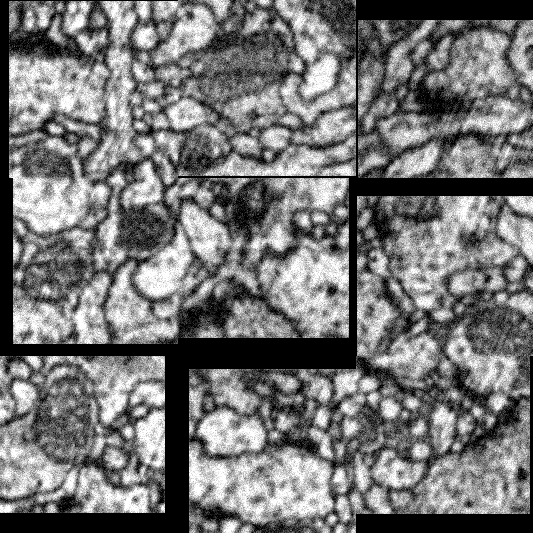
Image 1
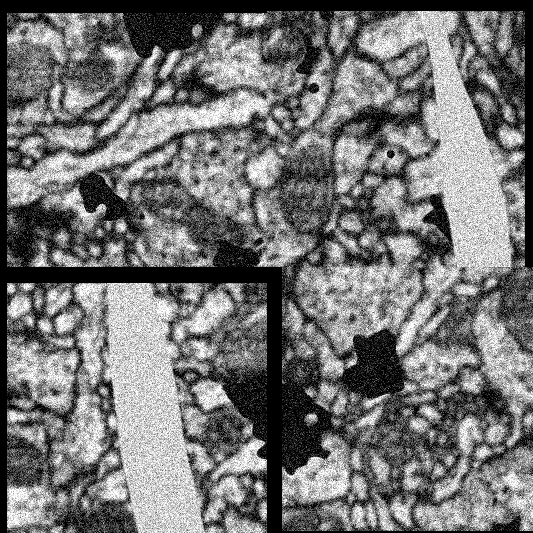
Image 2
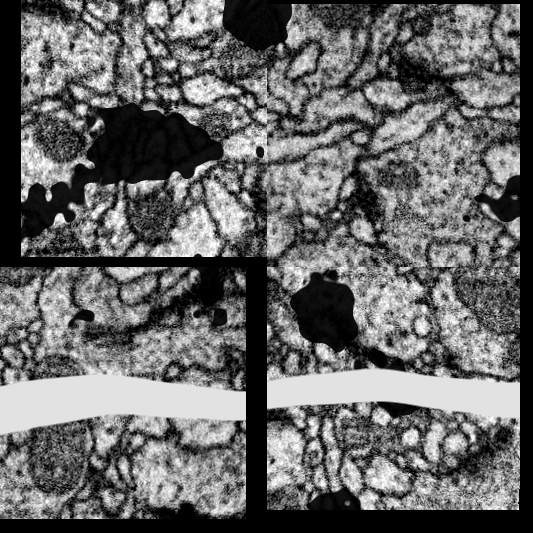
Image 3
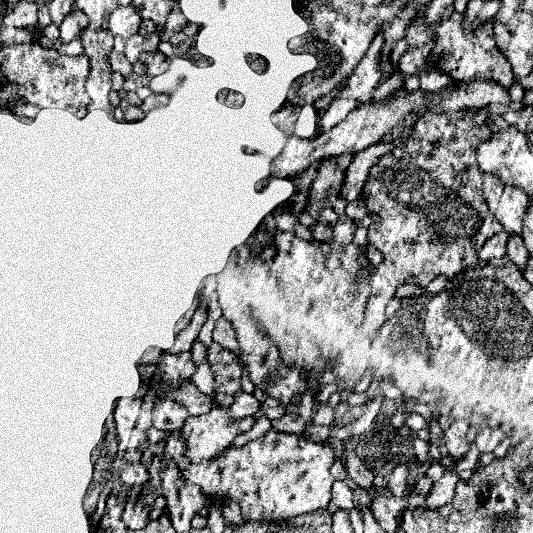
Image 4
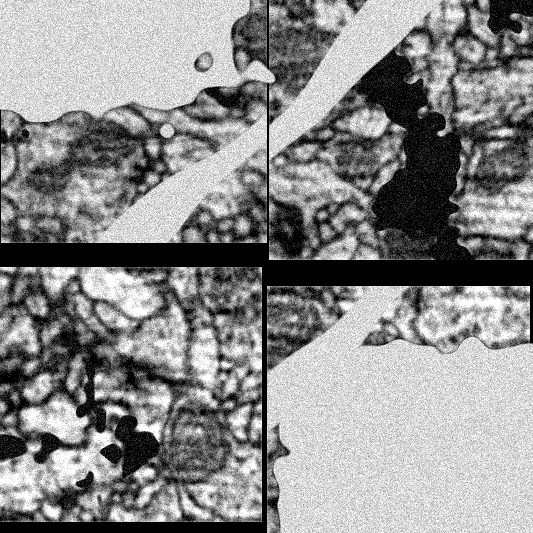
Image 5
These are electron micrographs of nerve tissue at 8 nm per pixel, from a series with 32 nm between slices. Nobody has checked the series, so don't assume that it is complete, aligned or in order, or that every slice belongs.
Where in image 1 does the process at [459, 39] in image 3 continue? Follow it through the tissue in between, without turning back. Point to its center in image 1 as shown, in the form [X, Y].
[478, 68]

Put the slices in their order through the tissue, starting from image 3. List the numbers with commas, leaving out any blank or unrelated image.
3, 1, 5, 2, 4

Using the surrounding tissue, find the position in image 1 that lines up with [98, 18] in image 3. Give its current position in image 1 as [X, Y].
[87, 51]

